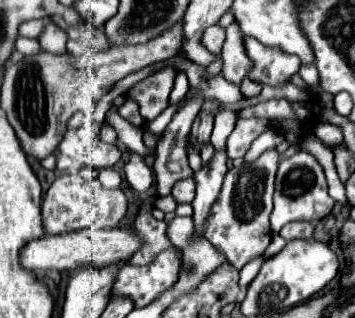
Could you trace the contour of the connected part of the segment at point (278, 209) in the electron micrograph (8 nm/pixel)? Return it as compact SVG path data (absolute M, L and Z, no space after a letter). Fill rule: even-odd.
M303 150L279 162L273 202L275 202L275 208L271 214L273 234L279 234L279 230L289 222L319 222L331 212L335 204L335 200L327 194L327 180L325 180L321 164L309 152L303 152Z

